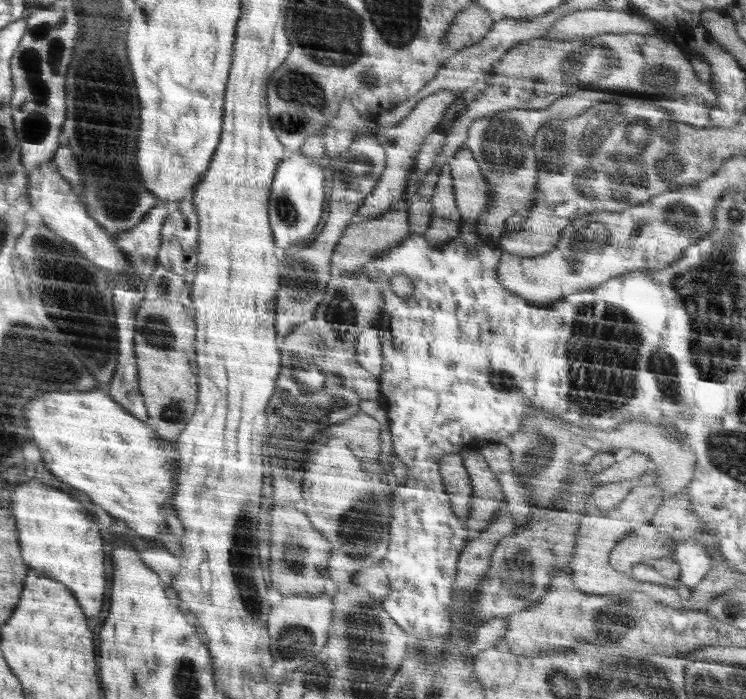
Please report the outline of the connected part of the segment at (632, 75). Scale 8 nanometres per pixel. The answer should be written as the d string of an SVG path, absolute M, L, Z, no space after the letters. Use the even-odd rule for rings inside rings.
M608 33L565 41L537 38L510 49L493 65L493 73L482 92L452 123L440 152L434 157L432 168L421 180L418 198L431 200L434 210L432 224L422 234L423 237L431 244L442 245L460 232L462 216L457 209L450 162L464 148L474 121L508 109L542 110L554 100L560 100L564 94L590 86L590 82L598 82L602 90L642 90L654 94L656 100L661 96L680 98L685 94L695 94L714 102L715 92L694 74L689 59L686 50L665 34Z

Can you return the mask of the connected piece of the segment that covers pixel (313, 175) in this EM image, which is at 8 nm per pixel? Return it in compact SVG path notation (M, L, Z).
M288 153L280 162L278 178L274 181L274 198L270 198L269 220L274 222L274 238L278 238L279 248L290 246L314 232L322 218L324 202L324 172L317 160L306 158L300 153Z

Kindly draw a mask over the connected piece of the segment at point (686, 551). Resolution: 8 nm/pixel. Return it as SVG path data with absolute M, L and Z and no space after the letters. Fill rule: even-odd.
M690 540L682 544L678 544L676 548L676 560L680 566L686 566L682 568L680 572L680 580L684 586L688 588L696 588L700 584L700 580L704 579L704 576L708 574L710 566L706 566L706 556L702 558L702 554L698 554L698 550L690 550L690 548L700 548L698 544L692 544Z

